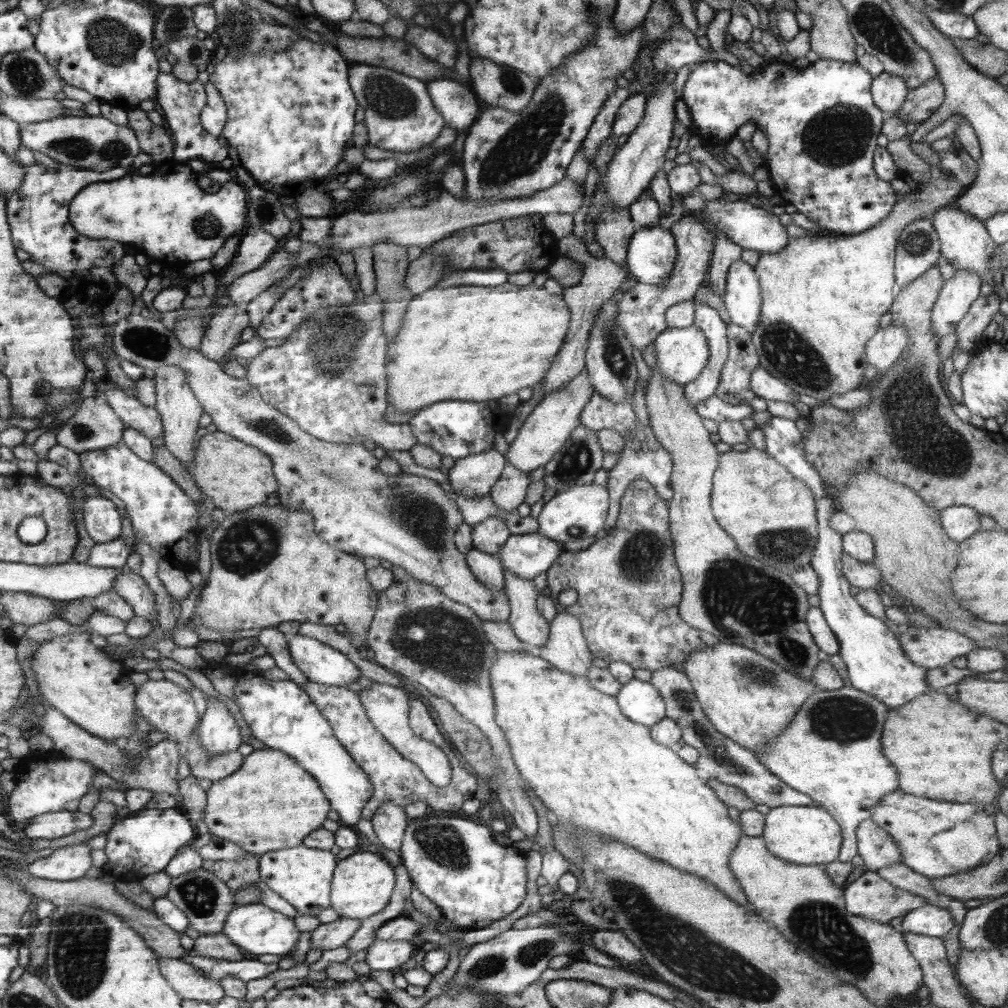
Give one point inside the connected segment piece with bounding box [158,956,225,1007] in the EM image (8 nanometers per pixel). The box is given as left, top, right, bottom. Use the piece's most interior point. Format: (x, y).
(190, 983)

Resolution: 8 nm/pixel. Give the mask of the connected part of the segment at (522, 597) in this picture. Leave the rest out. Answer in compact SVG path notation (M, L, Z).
M504 569L504 590L509 594L512 615L507 621L514 634L523 642L524 651L538 654L550 638L550 626L537 610L537 590L533 581Z

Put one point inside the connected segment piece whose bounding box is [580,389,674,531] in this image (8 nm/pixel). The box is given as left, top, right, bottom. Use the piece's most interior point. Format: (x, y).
(644, 457)

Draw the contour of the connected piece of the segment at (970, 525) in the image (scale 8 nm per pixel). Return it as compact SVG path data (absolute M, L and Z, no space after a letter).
M951 506L941 510L941 523L946 534L957 543L981 530L981 514L967 506Z

